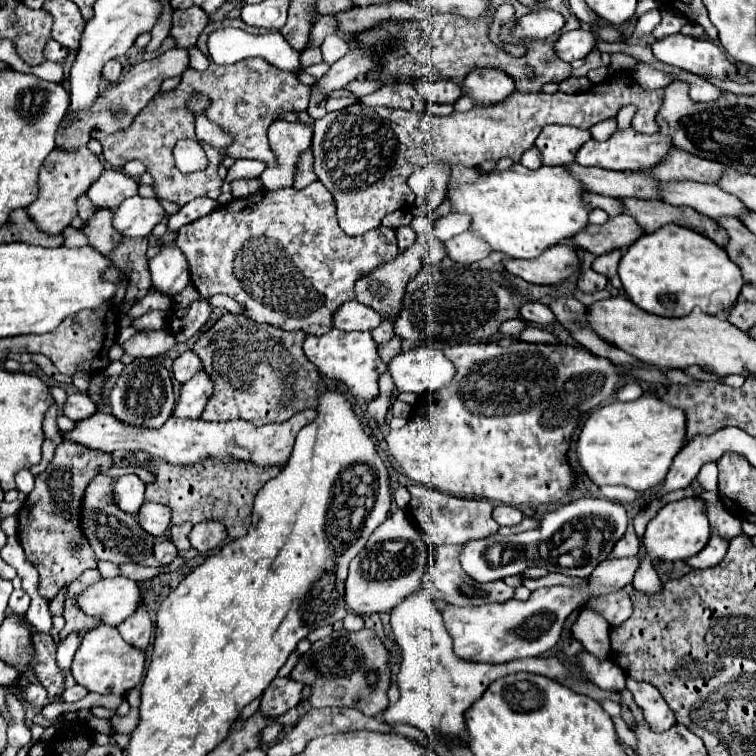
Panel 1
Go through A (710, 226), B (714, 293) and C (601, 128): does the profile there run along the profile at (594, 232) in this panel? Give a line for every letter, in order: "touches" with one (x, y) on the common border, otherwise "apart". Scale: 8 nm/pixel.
A: touches (636, 221)
B: touches (633, 241)
C: apart

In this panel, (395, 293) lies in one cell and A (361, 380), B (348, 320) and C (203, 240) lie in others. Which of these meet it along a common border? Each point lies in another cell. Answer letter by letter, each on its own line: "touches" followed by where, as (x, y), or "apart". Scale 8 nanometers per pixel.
A: touches (373, 338)
B: touches (374, 309)
C: touches (370, 272)

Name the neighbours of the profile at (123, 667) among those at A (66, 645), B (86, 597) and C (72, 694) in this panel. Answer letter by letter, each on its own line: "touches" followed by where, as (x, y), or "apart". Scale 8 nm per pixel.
A: touches (71, 663)
B: touches (109, 624)
C: touches (83, 686)

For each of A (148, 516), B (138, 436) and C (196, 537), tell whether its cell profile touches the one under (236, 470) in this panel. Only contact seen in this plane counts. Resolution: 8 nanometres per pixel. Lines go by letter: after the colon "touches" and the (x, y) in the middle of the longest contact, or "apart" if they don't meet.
A: touches (165, 506)
B: touches (215, 459)
C: touches (217, 522)

